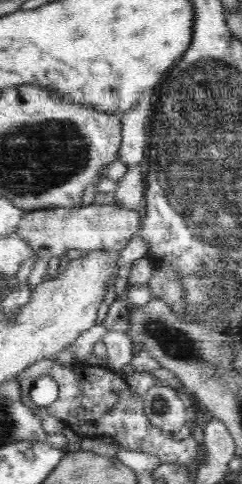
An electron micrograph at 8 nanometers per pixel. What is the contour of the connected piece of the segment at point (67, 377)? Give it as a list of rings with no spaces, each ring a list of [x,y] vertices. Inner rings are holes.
[[[41,360],[25,368],[18,374],[22,392],[21,401],[27,405],[33,415],[42,421],[47,416],[55,416],[70,427],[76,435],[83,438],[97,439],[110,436],[117,442],[119,448],[131,452],[145,452],[157,456],[159,462],[184,464],[186,468],[197,462],[197,456],[206,458],[207,451],[203,442],[198,442],[190,436],[183,440],[173,438],[173,433],[165,432],[151,424],[145,415],[143,397],[135,396],[126,388],[125,379],[119,371],[113,371],[107,365],[62,364],[54,360]],[[49,375],[58,384],[57,400],[43,408],[34,405],[30,390],[37,378]]]

